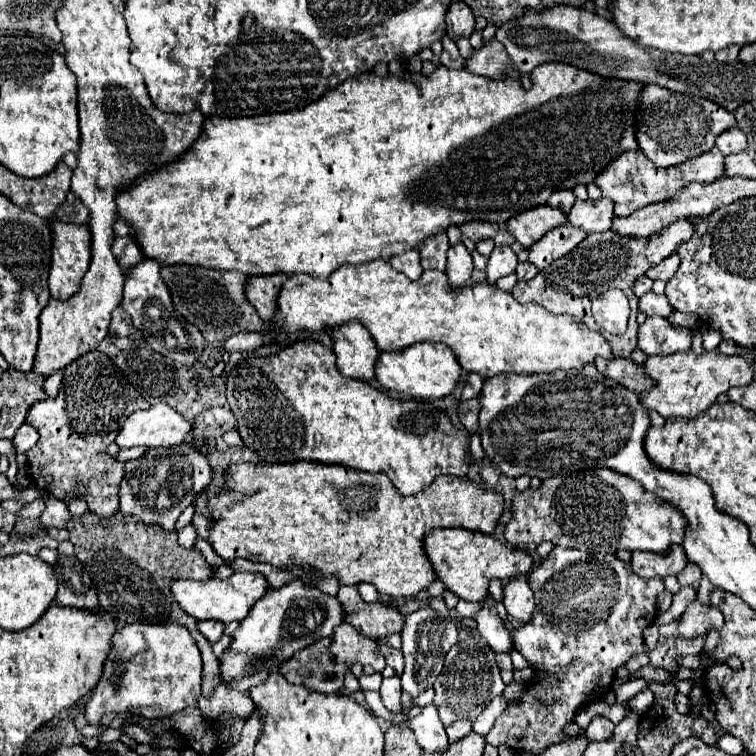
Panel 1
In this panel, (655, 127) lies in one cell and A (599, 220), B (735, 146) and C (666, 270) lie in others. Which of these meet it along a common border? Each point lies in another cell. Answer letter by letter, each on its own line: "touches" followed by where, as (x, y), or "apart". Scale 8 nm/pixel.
A: apart
B: touches (723, 131)
C: apart

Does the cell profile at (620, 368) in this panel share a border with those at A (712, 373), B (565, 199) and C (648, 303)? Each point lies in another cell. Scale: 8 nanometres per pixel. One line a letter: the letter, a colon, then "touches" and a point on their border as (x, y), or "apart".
A: touches (649, 377)
B: apart
C: apart

